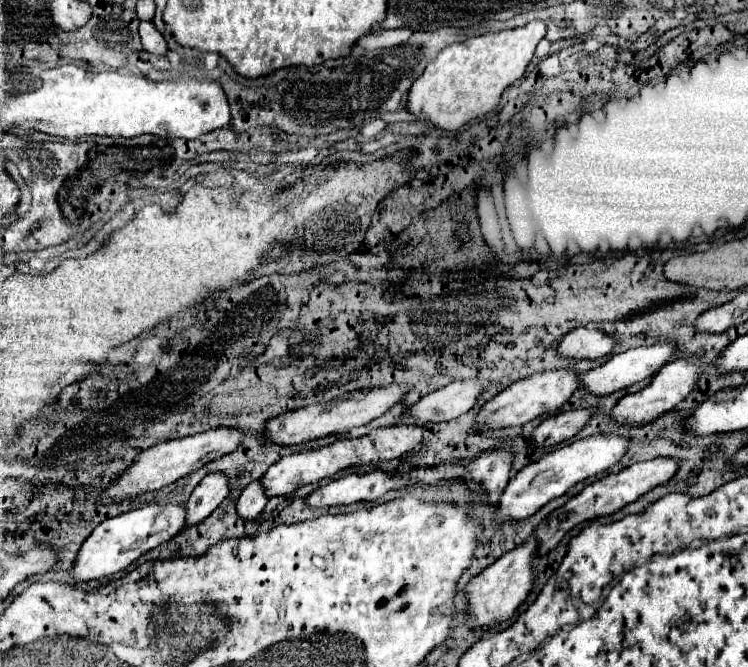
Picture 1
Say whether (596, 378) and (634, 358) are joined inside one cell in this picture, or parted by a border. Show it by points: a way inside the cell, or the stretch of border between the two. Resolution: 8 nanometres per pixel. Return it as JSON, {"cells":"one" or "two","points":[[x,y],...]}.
{"cells":"one","points":[[615,370]]}

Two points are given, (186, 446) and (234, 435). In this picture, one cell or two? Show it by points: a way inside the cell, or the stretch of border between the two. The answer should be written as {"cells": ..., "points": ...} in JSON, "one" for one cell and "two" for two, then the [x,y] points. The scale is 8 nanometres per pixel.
{"cells":"one","points":[[219,439]]}

